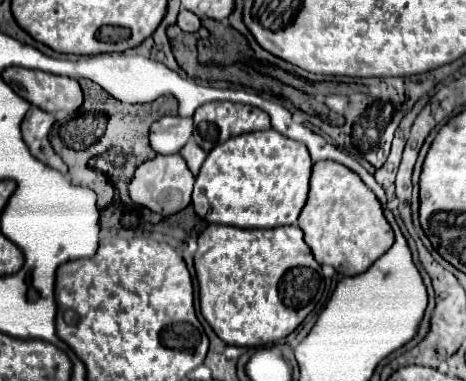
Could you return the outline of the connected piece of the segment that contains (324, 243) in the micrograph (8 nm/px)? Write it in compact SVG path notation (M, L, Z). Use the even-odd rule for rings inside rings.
M319 161L313 165L309 199L297 225L305 233L305 243L311 247L317 263L331 265L343 275L367 271L393 245L393 229L375 193L351 169L335 161Z

